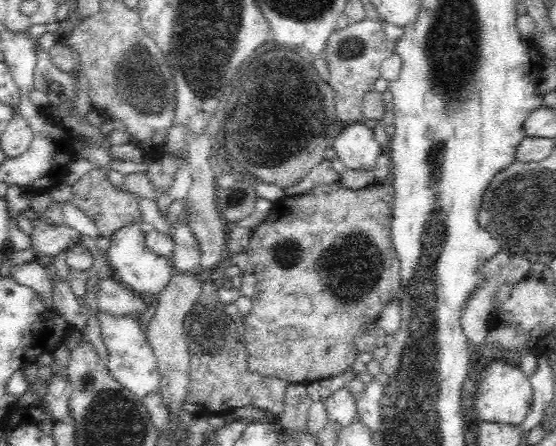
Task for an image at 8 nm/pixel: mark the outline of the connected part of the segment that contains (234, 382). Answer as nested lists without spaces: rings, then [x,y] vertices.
[[[204,280],[200,299],[188,311],[187,318],[184,319],[184,328],[186,329],[191,356],[189,374],[191,381],[184,406],[185,412],[191,416],[211,416],[219,410],[236,409],[250,404],[250,406],[267,411],[274,418],[284,410],[285,392],[290,386],[290,382],[284,379],[262,376],[252,372],[247,367],[246,351],[241,341],[239,329],[236,327],[236,323],[232,321],[232,317],[226,314],[224,307],[220,302],[217,284],[210,280]]]

